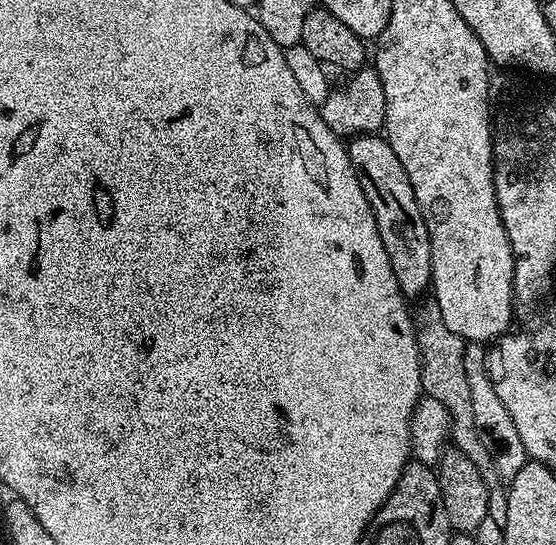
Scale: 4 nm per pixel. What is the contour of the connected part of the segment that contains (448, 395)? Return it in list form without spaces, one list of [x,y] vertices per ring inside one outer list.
[[[434,296],[424,297],[417,305],[414,326],[420,346],[423,394],[428,398],[438,400],[449,411],[452,426],[452,443],[456,449],[465,453],[465,456],[476,465],[478,472],[481,473],[481,480],[484,481],[485,488],[489,492],[489,512],[487,517],[503,528],[506,523],[506,509],[508,507],[506,487],[502,478],[499,477],[496,466],[494,466],[494,459],[485,449],[478,428],[475,426],[471,393],[464,367],[466,339],[462,335],[450,332],[449,328],[445,327],[445,322],[441,320],[440,305],[437,304]]]

